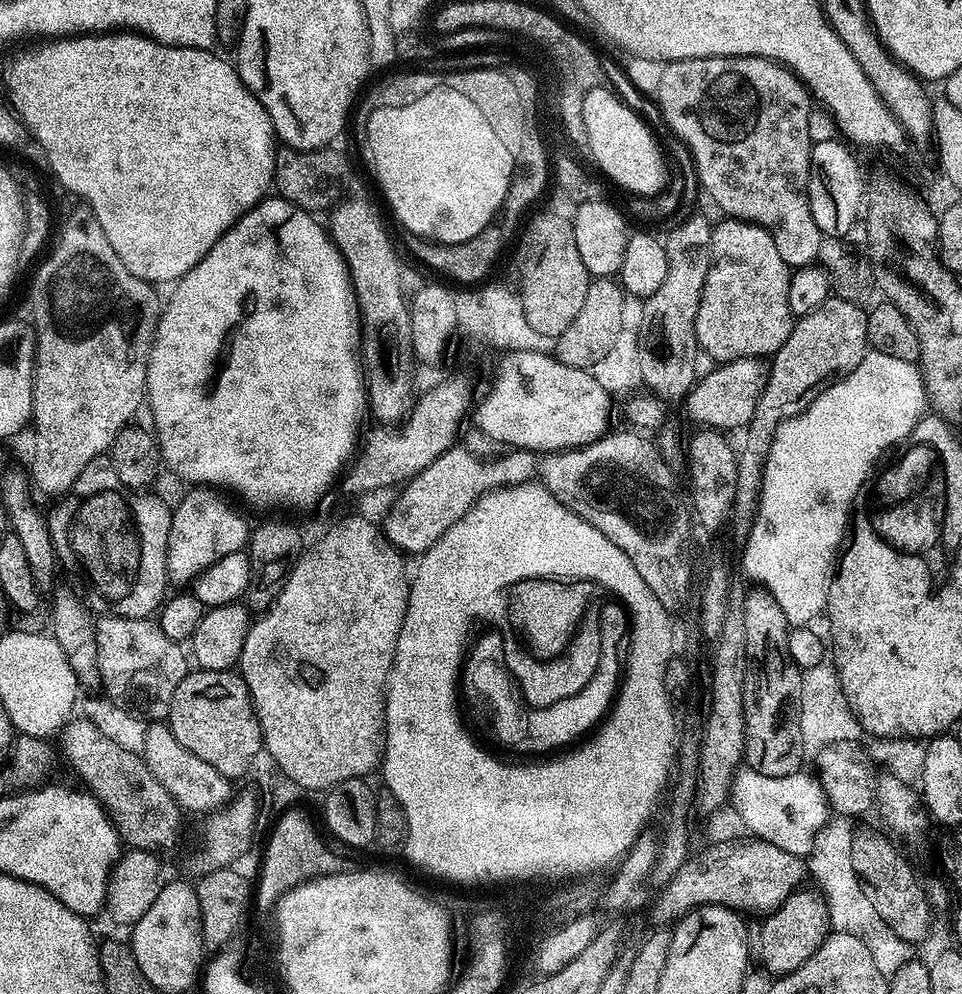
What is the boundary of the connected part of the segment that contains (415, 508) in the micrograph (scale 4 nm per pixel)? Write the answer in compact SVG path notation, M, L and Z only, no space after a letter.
M457 446L442 454L437 461L430 462L426 470L419 472L399 489L401 492L396 505L382 520L385 537L401 553L424 553L434 546L434 542L438 542L438 538L442 538L442 534L446 534L446 530L450 530L450 526L454 526L454 522L462 519L485 492L491 492L493 488L508 488L511 484L523 484L533 477L533 455L523 450L509 453L509 456L483 464L463 446Z

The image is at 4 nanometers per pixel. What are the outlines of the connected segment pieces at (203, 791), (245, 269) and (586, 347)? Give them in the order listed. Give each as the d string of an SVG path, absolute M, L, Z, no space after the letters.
M151 723L145 732L144 748L141 755L144 764L154 774L156 781L162 783L176 803L185 811L200 812L206 814L220 807L231 799L231 781L220 774L214 766L203 762L196 754L190 754L188 750L173 736L171 728L165 723Z
M265 198L260 203L255 204L242 218L238 218L238 222L234 222L234 226L230 226L230 230L226 230L226 234L222 234L222 238L218 238L218 242L214 242L214 246L210 246L210 250L206 255L186 275L175 281L174 287L171 289L171 291L173 290L172 297L169 300L167 297L166 303L163 305L160 313L160 320L156 324L156 336L152 339L152 349L148 355L146 408L152 411L153 425L151 424L151 427L154 429L157 442L160 443L160 454L167 471L169 468L174 475L181 476L184 480L189 480L189 485L192 486L215 486L220 490L223 490L222 488L233 488L246 503L253 504L256 508L293 508L296 512L304 512L307 508L314 507L331 490L332 483L340 476L340 471L342 471L342 476L345 469L349 467L350 461L357 455L358 441L362 436L360 427L363 426L364 416L366 420L366 413L369 411L366 372L362 367L362 356L360 353L362 348L360 307L356 304L356 295L352 289L352 279L350 278L348 267L342 258L342 254L336 249L336 243L332 241L329 229L325 225L323 228L316 220L319 219L313 213L306 211L305 208L298 207L297 204L291 204L288 200Z
M597 276L589 279L586 290L586 302L582 302L582 310L562 330L562 334L555 337L554 355L566 366L575 368L595 369L602 364L603 359L611 352L617 351L620 340L620 331L624 328L624 300L626 293L615 279L606 276Z

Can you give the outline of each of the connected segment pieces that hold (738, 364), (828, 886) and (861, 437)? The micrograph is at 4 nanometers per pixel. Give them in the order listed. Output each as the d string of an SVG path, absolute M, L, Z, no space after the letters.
M742 358L729 364L720 364L713 372L699 377L686 399L688 412L700 423L712 430L743 429L754 418L754 406L768 382L769 365L760 358Z
M829 815L822 829L814 836L811 852L806 857L809 873L820 881L819 889L827 902L828 919L831 929L835 932L852 934L866 944L870 954L877 963L883 976L890 977L898 966L904 965L914 952L914 946L908 941L899 941L897 936L885 928L878 910L870 898L866 898L863 884L857 878L853 864L853 836L849 819Z
M870 350L850 375L830 385L821 396L814 398L805 412L783 420L776 427L764 471L760 508L756 512L756 521L748 540L742 546L742 572L749 581L757 582L774 594L789 625L811 625L812 619L827 609L834 561L846 539L852 501L881 463L880 455L887 448L895 449L907 440L916 423L924 419L927 404L924 379L920 377L920 369L916 364L907 364L902 362L902 358L890 358L890 354Z

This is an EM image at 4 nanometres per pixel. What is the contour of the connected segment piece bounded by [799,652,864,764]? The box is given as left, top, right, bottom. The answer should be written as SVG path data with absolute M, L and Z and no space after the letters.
M826 652L816 666L803 669L802 674L801 705L799 706L802 754L804 763L812 764L826 746L838 741L857 743L858 739L863 738L864 731L856 715L850 710L838 678L835 660L830 652Z

